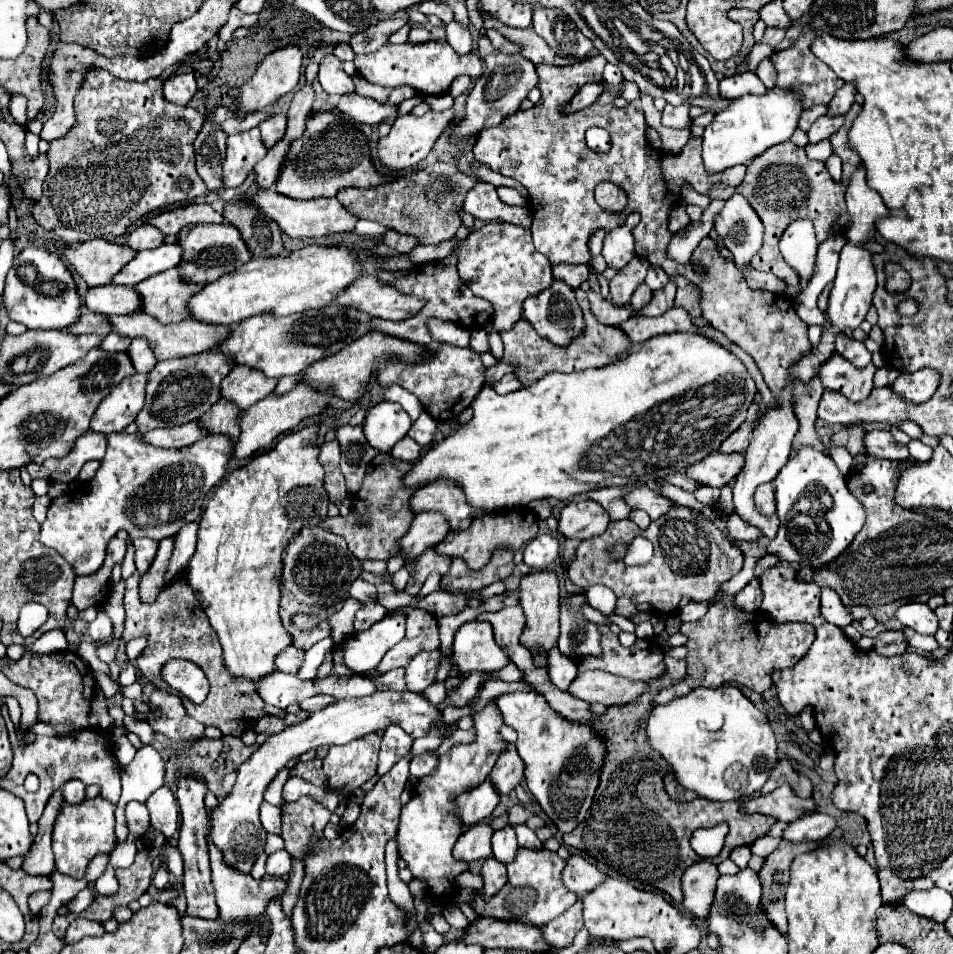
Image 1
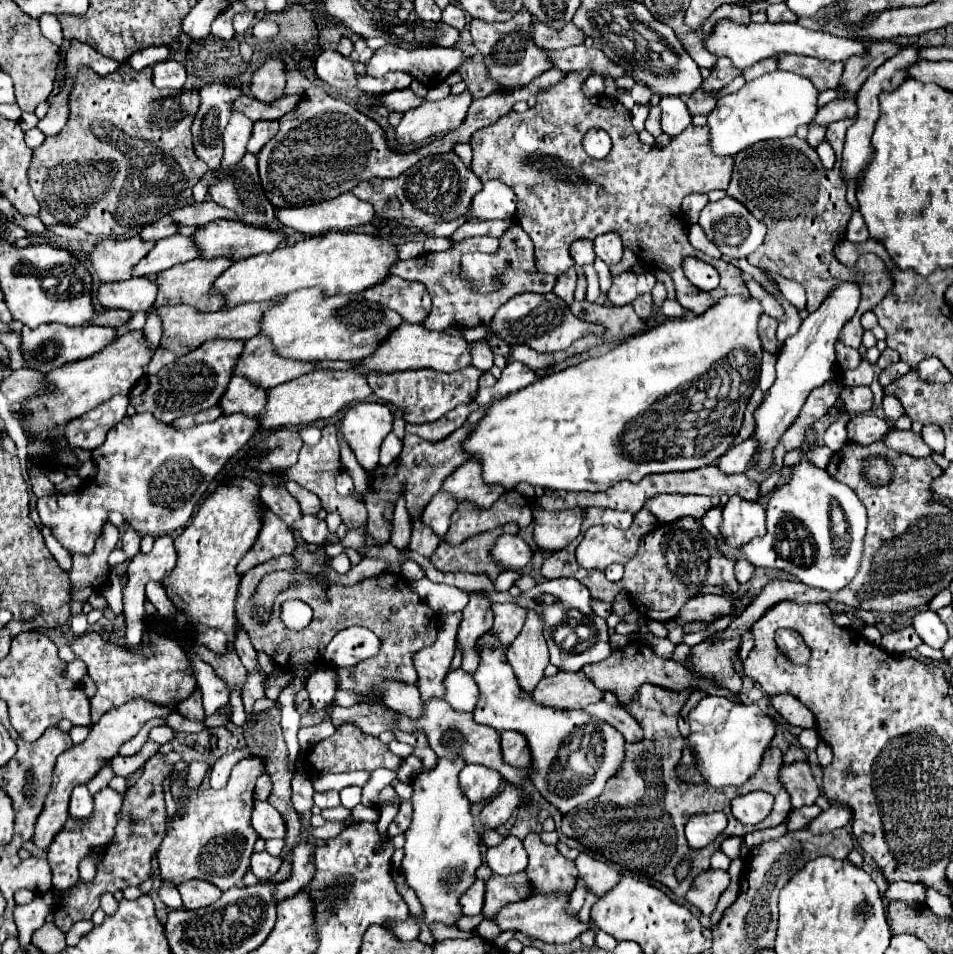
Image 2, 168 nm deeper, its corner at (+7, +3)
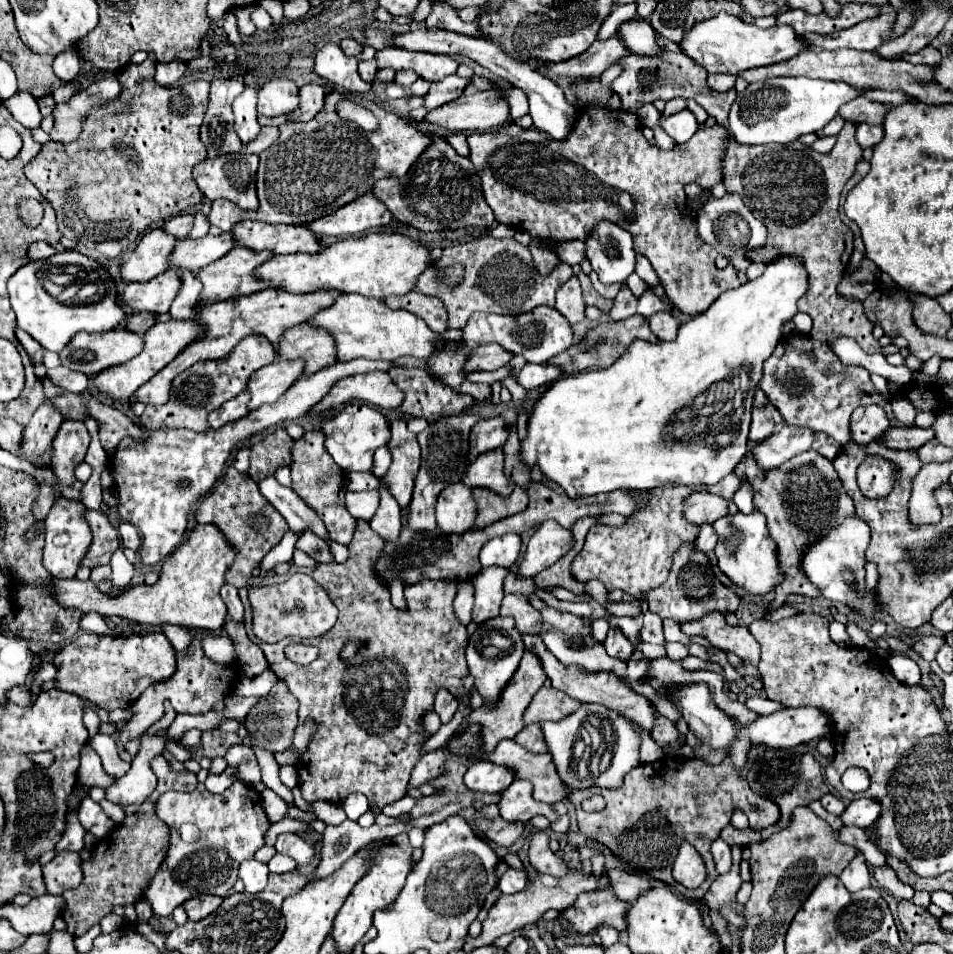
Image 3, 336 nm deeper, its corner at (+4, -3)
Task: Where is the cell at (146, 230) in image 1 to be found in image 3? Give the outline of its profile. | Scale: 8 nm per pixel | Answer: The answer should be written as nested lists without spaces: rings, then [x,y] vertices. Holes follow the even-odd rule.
[[[183,213],[183,215],[177,215],[177,217],[169,219],[169,221],[163,225],[163,229],[165,229],[167,233],[175,235],[177,239],[185,239],[185,237],[189,235],[191,227],[193,227],[193,213]]]

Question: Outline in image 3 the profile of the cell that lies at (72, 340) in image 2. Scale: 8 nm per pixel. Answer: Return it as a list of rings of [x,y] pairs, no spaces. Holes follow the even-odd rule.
[[[113,329],[113,331],[101,331],[101,333],[77,333],[71,343],[61,351],[63,367],[81,371],[85,375],[97,375],[99,371],[105,371],[107,367],[115,367],[121,363],[127,363],[135,355],[143,351],[143,337],[125,331],[125,329]]]

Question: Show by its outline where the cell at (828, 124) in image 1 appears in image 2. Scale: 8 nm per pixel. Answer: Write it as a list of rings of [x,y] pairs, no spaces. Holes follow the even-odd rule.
[[[834,99],[828,105],[824,105],[824,107],[818,109],[818,113],[812,119],[812,123],[828,127],[834,121],[848,119],[848,117],[854,117],[854,115],[856,115],[856,103],[854,103],[854,99]]]

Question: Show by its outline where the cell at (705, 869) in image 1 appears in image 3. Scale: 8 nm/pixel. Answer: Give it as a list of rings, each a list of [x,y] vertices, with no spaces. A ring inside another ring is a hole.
[[[733,845],[733,867],[725,875],[717,875],[709,891],[705,893],[707,905],[715,911],[719,911],[733,927],[743,927],[743,905],[737,903],[737,891],[741,887],[741,877],[739,877],[739,861],[741,861],[741,845]]]

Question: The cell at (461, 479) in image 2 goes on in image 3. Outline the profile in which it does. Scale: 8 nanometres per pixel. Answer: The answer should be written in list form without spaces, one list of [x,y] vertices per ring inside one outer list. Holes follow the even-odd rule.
[[[501,447],[479,455],[475,463],[467,467],[463,483],[471,487],[487,487],[499,495],[509,495],[515,489],[515,483],[509,481],[503,473],[503,459],[505,457]]]

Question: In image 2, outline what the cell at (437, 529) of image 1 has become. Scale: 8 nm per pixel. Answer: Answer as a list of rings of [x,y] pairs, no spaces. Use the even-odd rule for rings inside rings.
[[[444,491],[436,493],[436,497],[432,497],[432,501],[426,505],[426,509],[420,515],[420,523],[428,525],[438,537],[444,537],[450,525],[450,515],[456,509],[456,499]]]

